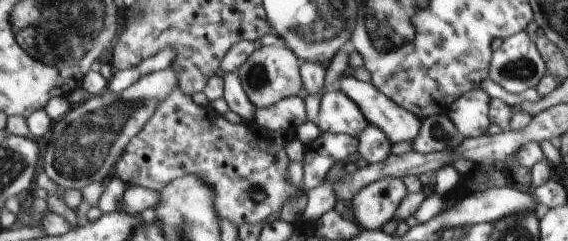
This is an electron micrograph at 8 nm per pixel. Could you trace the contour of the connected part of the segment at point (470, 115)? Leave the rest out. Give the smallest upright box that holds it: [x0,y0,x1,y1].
[447,87,491,138]

